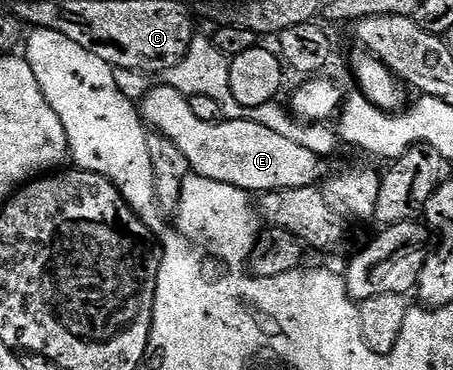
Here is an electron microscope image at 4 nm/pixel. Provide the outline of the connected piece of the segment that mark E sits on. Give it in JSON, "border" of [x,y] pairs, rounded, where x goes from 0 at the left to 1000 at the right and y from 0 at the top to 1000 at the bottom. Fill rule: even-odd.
{"border":[[[386,232],[331,235],[320,268],[309,273],[307,300],[318,332],[336,354],[364,365],[382,384],[404,411],[404,427],[417,441],[419,457],[448,481],[466,481],[475,492],[501,492],[552,524],[614,519],[636,508],[689,508],[711,484],[711,424],[687,416],[687,405],[669,405],[669,395],[651,395],[651,384],[640,384],[636,373],[607,362],[607,351],[589,351],[589,341],[572,341],[552,324],[497,319],[486,330],[439,330],[439,319],[430,319],[430,308],[422,308],[417,262],[406,259]]]}

